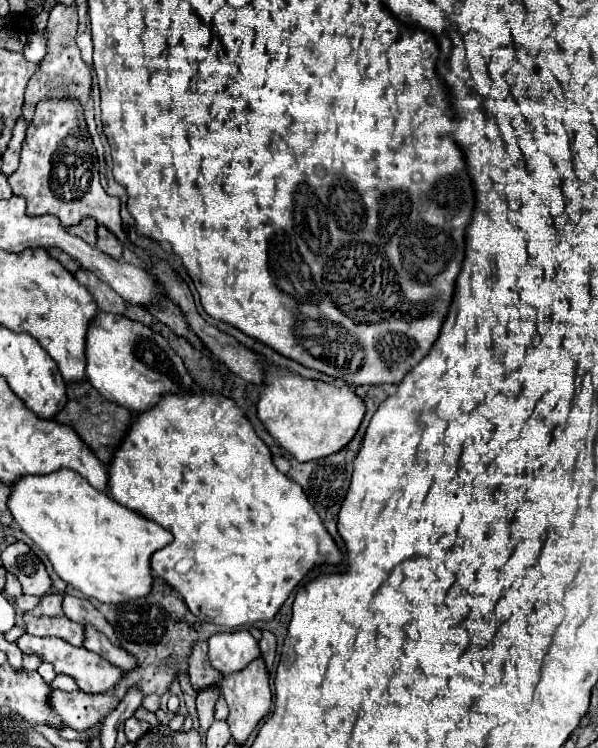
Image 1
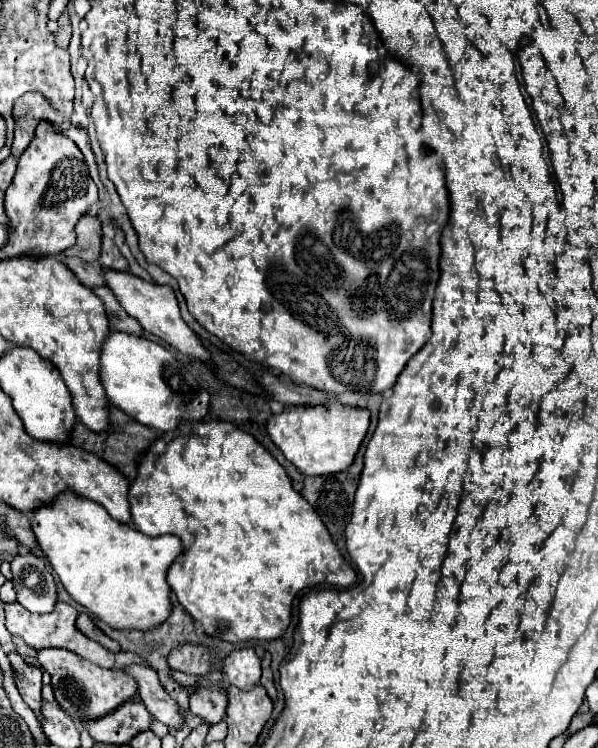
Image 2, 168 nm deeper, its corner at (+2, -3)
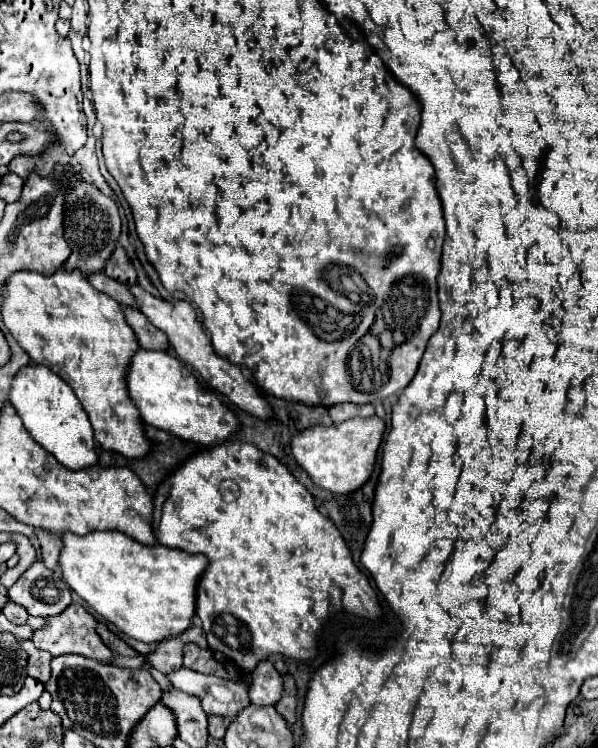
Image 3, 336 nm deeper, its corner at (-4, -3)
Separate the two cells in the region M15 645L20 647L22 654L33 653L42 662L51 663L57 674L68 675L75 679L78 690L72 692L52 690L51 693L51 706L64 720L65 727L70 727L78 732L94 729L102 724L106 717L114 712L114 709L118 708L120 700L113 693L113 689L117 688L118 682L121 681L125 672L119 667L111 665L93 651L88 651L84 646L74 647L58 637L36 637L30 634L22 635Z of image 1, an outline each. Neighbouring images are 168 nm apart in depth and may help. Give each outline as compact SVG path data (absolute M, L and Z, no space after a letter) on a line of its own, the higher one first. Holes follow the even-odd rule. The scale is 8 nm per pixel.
M24 634L15 642L15 645L20 647L22 654L33 653L42 662L47 661L51 663L57 674L68 675L68 677L75 679L78 690L84 693L99 695L113 692L113 689L117 688L118 682L121 681L125 674L124 670L111 665L111 663L102 659L102 657L93 653L93 651L85 649L84 646L74 647L58 637L36 637L30 634Z
M52 690L51 693L51 706L64 720L65 727L78 732L98 727L118 708L118 704L120 700L113 692L94 695L79 690Z

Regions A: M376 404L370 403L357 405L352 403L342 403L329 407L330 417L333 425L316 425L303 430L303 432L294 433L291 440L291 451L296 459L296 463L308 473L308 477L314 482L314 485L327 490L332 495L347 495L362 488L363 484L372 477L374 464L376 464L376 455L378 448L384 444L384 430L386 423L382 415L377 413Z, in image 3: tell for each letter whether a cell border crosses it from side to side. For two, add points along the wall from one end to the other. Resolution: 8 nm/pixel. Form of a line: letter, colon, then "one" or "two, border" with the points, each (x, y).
A: two, border (377, 413), (369, 417), (352, 417), (333, 425)

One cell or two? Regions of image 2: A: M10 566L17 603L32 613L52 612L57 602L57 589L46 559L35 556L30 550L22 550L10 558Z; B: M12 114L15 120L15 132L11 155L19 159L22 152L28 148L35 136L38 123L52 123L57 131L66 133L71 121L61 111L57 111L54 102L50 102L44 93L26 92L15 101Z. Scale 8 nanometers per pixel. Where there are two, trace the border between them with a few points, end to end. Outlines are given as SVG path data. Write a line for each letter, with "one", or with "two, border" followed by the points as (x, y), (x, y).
A: one
B: one

